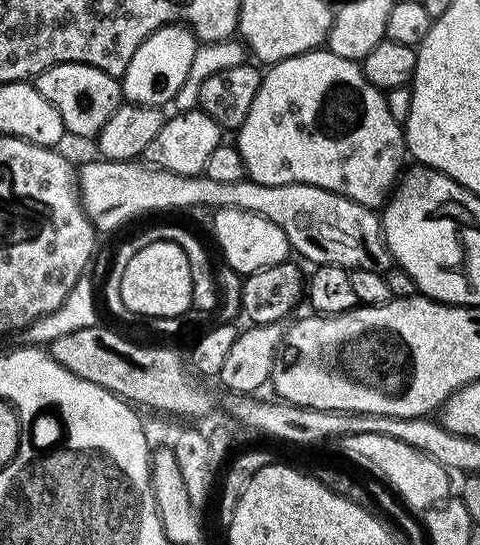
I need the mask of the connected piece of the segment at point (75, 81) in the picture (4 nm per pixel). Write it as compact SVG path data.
M65 63L52 65L44 69L44 73L32 80L40 97L48 100L62 115L67 132L72 136L93 140L104 129L104 121L112 117L112 113L123 102L122 84L115 76L104 73L92 65L83 63Z

